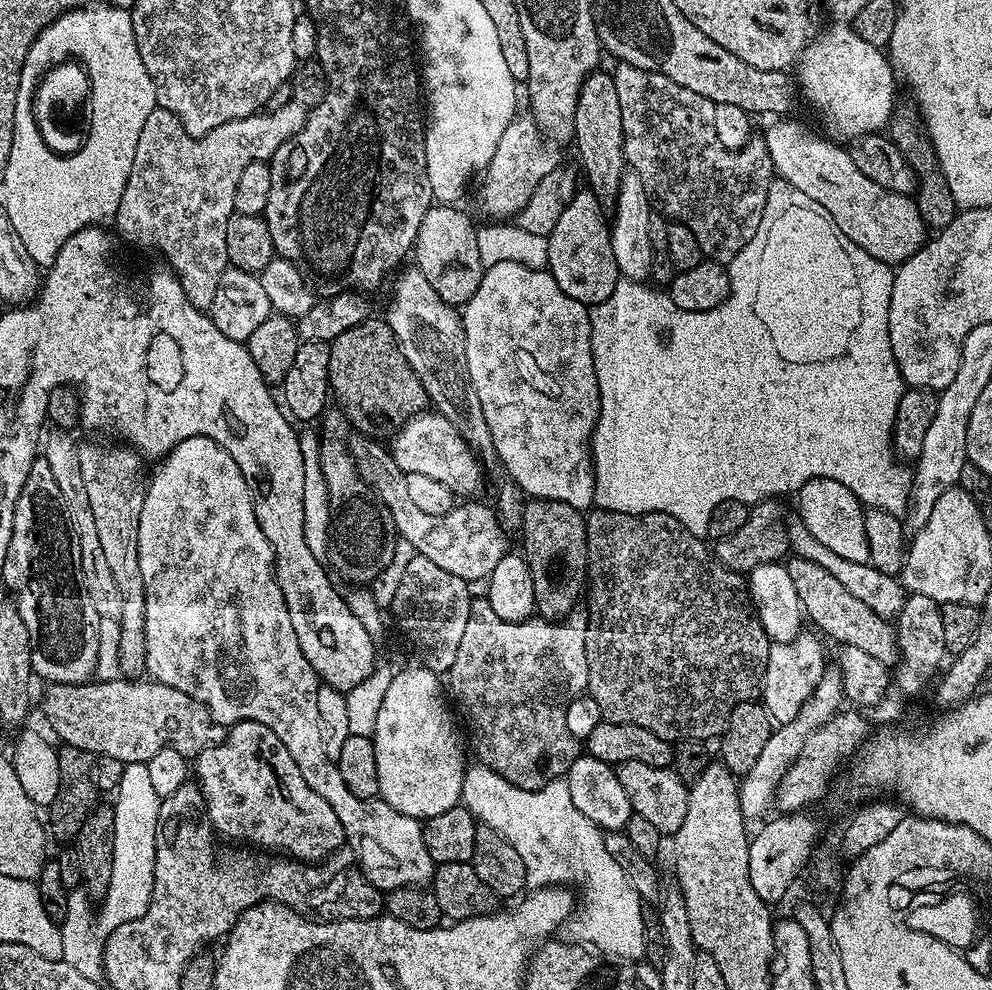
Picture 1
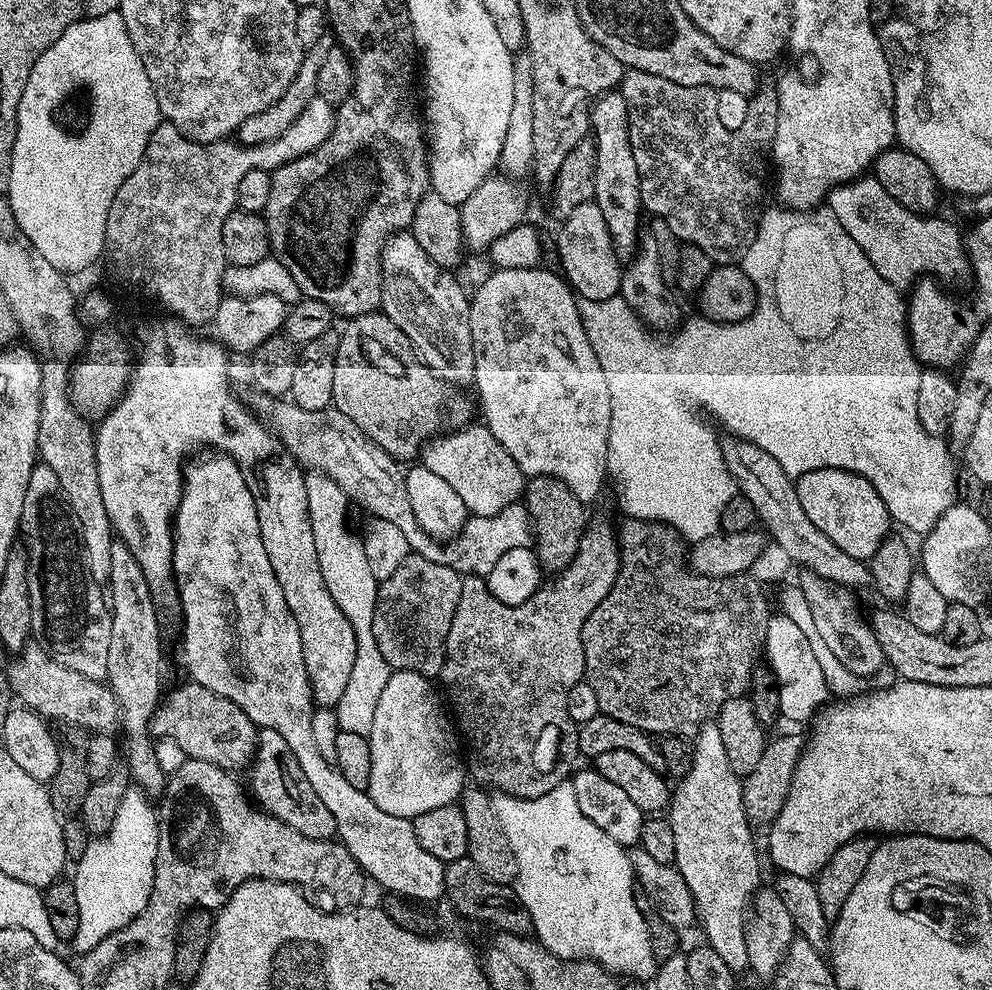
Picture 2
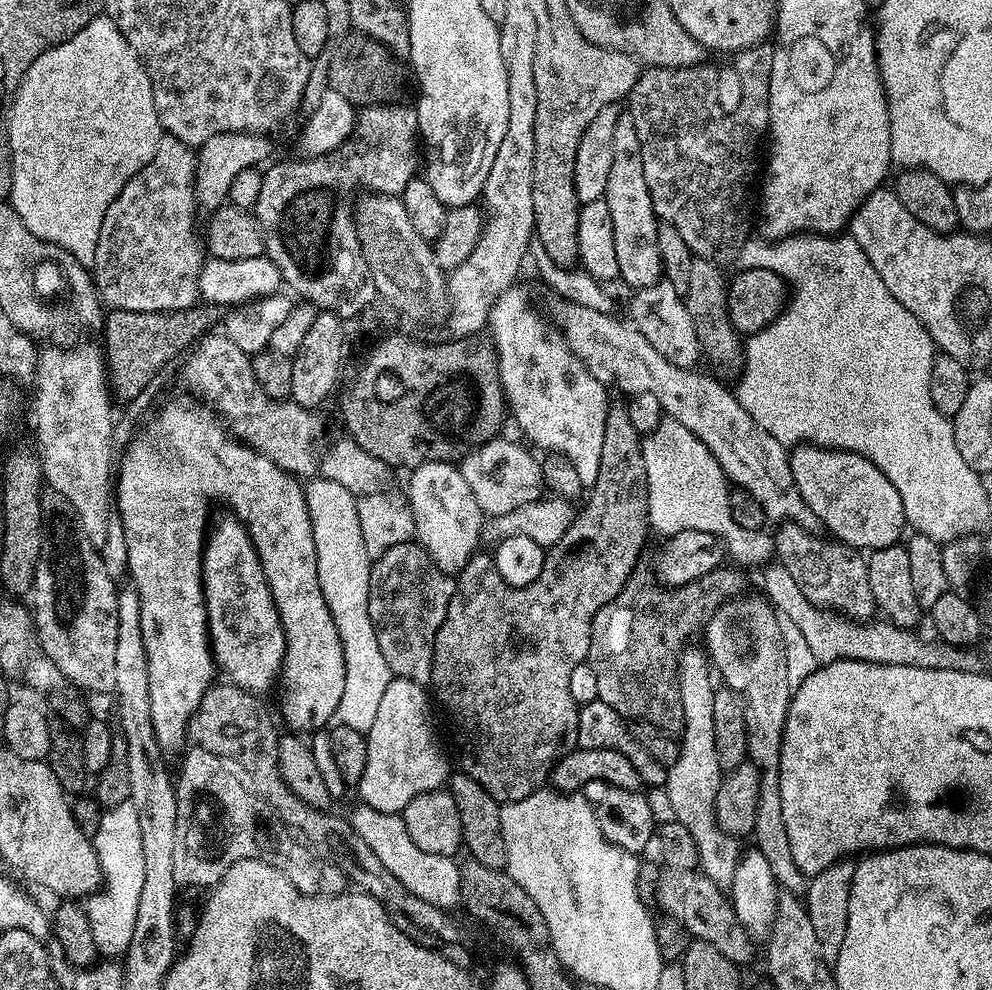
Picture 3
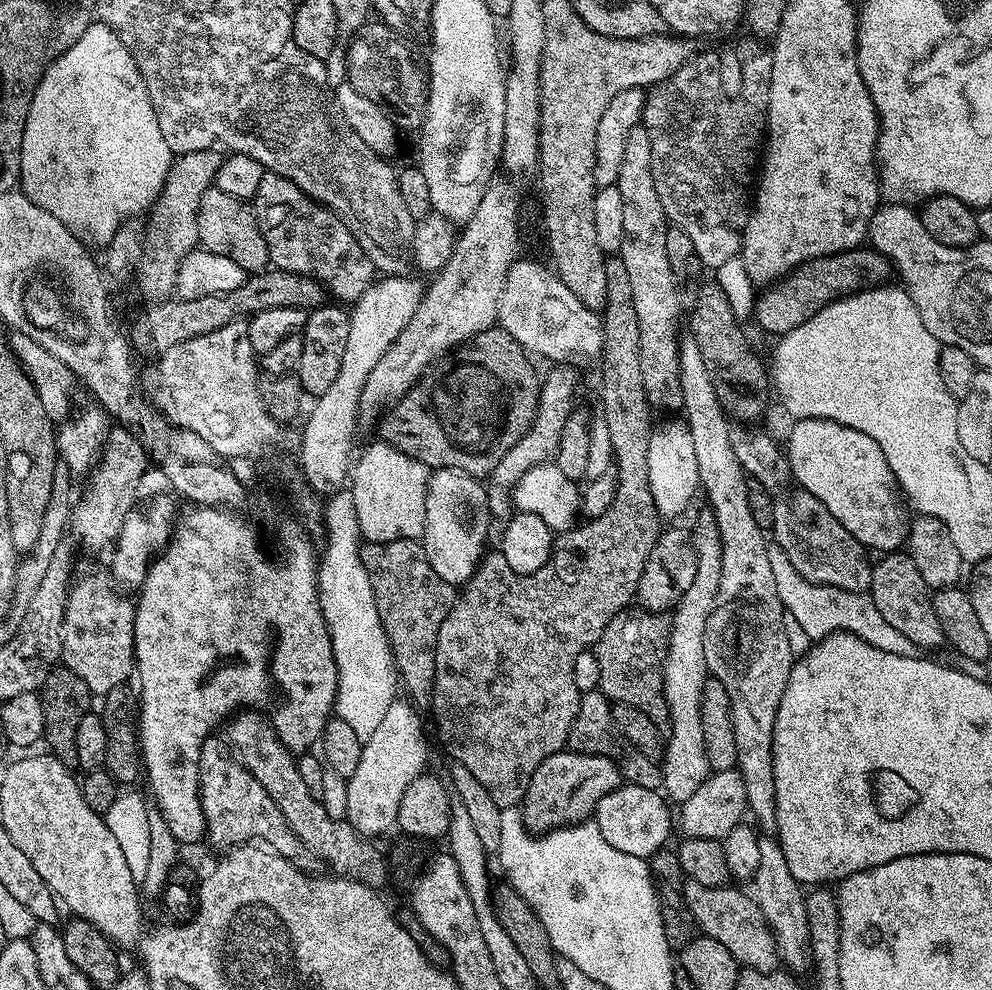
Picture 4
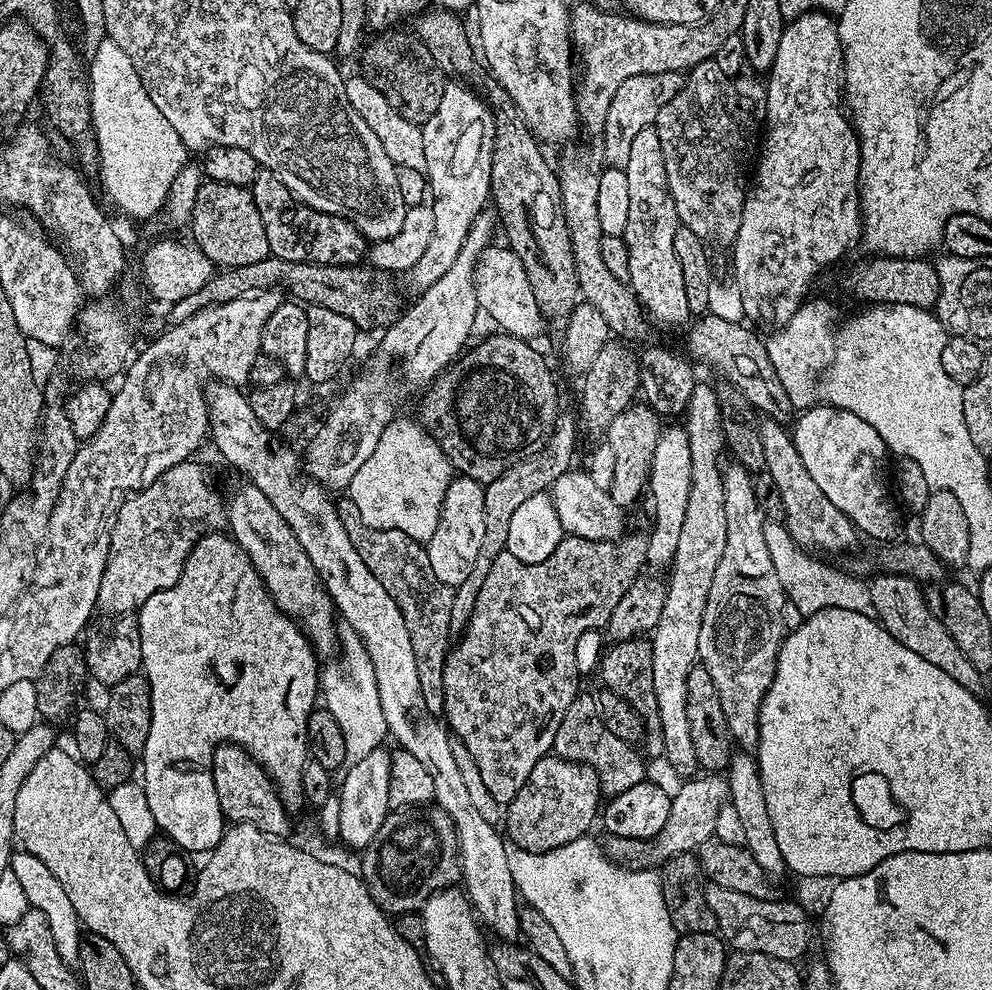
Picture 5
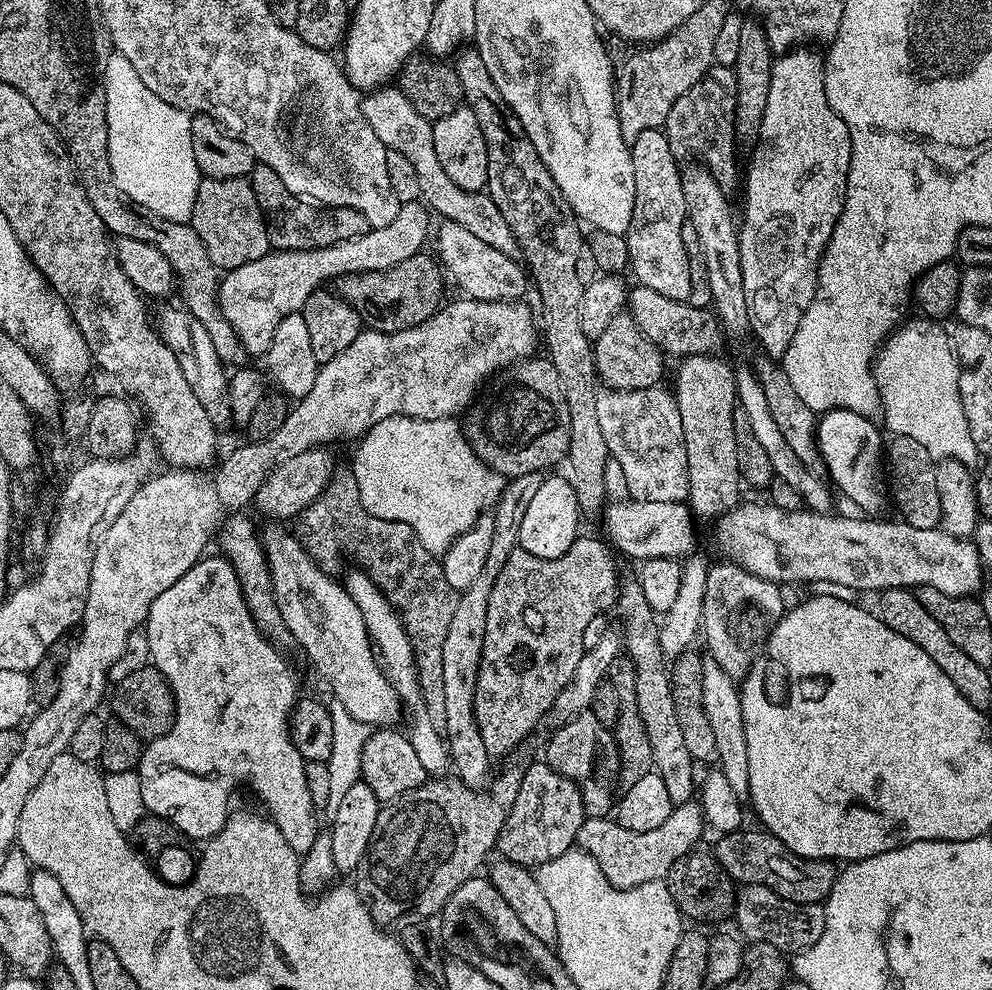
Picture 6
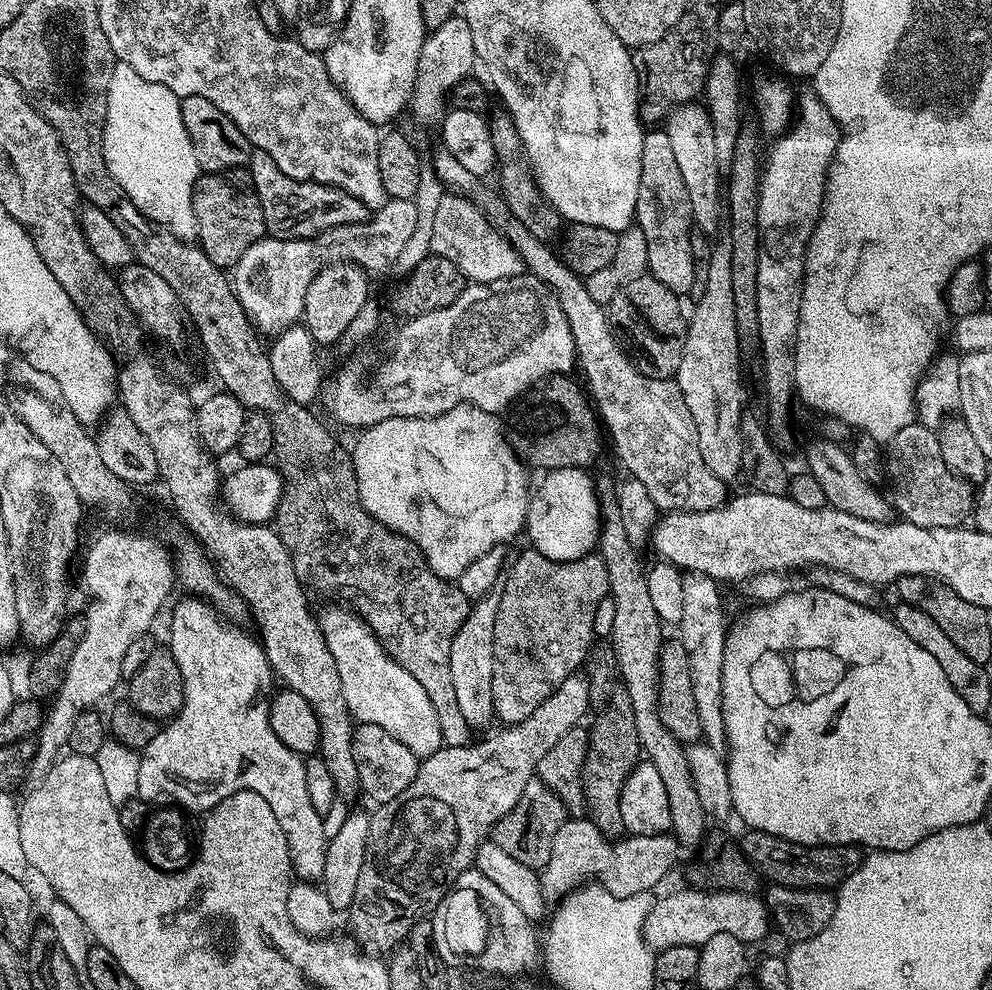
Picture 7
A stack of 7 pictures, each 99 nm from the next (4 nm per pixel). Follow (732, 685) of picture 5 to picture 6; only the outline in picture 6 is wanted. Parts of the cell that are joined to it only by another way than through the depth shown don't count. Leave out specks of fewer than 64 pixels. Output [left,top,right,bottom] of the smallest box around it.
[702,562,786,681]

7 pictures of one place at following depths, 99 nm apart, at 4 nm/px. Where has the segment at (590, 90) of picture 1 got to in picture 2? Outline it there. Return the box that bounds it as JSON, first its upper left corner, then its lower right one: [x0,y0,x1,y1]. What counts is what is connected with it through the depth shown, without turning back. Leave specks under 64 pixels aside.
[590,90,642,258]

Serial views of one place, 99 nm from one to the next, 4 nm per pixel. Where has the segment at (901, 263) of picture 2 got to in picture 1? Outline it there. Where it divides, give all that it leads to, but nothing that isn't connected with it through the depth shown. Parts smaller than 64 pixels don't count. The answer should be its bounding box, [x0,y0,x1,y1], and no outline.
[762,118,926,266]

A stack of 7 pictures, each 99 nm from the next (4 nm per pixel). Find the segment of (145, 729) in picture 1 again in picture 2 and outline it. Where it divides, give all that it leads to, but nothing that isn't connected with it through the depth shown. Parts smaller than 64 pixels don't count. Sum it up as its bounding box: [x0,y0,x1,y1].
[7,642,256,770]

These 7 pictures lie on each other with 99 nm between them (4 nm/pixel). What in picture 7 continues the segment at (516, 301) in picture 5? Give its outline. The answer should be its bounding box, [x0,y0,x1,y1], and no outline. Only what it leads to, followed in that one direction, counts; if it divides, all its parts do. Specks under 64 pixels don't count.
[430,194,525,284]

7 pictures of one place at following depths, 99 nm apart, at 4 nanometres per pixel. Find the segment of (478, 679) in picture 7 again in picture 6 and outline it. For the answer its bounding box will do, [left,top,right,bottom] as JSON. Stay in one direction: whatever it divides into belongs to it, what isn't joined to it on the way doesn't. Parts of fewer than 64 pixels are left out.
[442,472,544,790]

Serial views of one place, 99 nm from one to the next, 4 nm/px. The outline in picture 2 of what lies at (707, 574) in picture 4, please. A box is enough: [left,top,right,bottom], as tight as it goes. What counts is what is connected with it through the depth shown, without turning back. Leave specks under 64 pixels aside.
[666,722,761,974]

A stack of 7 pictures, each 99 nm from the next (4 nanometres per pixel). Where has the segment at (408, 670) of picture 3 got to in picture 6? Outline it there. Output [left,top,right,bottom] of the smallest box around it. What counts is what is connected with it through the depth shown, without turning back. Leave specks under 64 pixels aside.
[298,470,458,730]

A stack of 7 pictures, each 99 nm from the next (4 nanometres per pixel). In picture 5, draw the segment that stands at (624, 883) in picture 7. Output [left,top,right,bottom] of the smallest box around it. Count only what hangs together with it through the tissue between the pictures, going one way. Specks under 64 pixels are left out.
[602,774,729,866]

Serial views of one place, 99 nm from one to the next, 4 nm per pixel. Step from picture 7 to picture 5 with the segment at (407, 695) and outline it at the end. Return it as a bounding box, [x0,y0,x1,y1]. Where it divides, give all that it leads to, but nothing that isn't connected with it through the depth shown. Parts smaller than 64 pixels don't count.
[227,482,338,657]

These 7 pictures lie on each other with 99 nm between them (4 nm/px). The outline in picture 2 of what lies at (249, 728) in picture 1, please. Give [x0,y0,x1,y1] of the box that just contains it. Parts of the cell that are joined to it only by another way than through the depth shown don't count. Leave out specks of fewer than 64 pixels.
[248,728,336,840]

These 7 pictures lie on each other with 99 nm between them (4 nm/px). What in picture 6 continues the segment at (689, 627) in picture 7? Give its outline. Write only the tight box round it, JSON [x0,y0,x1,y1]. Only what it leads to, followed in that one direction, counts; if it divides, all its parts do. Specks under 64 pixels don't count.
[702,658,750,802]

